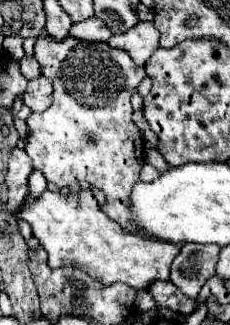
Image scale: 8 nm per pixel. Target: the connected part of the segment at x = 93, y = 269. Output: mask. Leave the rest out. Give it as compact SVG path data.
M44 191L40 197L28 197L20 207L18 217L30 223L34 237L48 253L50 269L72 265L86 271L102 285L112 285L124 279L120 283L134 289L146 289L156 279L168 281L170 263L180 251L178 245L124 231L100 209L90 191L78 191L70 195Z

